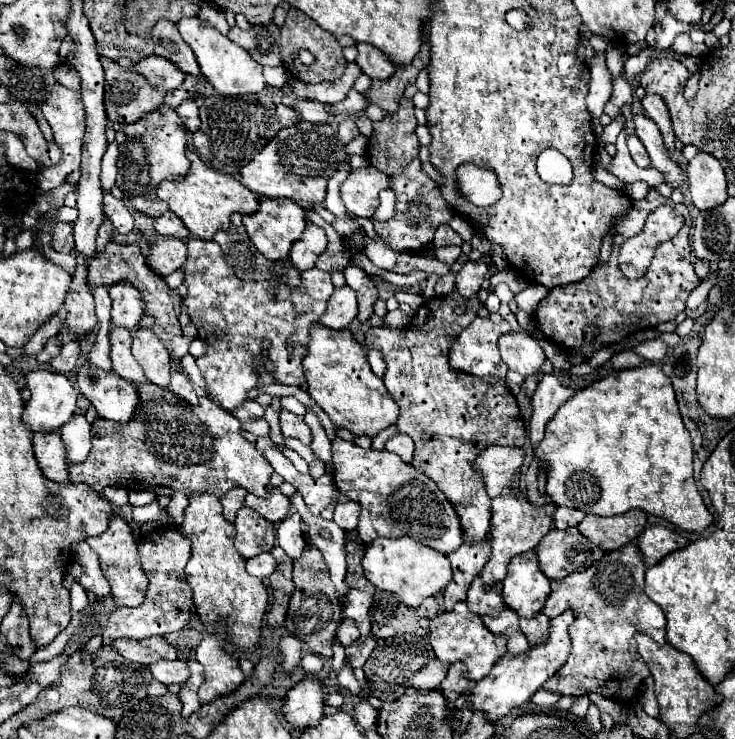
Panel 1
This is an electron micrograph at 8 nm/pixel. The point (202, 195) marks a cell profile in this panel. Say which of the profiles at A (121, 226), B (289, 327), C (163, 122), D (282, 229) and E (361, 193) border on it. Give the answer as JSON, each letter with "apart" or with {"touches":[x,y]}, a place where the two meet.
{"A":"apart","B":{"touches":[201,239]},"C":{"touches":[172,180]},"D":{"touches":[256,211]},"E":"apart"}

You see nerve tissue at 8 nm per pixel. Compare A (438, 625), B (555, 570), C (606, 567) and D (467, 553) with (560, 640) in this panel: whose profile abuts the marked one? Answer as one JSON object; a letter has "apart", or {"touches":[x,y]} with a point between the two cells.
{"A":{"touches":[491,668]},"B":"apart","C":{"touches":[568,640]},"D":"apart"}

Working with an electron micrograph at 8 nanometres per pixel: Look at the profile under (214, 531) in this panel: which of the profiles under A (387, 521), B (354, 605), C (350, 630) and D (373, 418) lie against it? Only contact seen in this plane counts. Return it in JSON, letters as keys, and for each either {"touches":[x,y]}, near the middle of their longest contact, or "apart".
{"A":"apart","B":"apart","C":"apart","D":"apart"}

